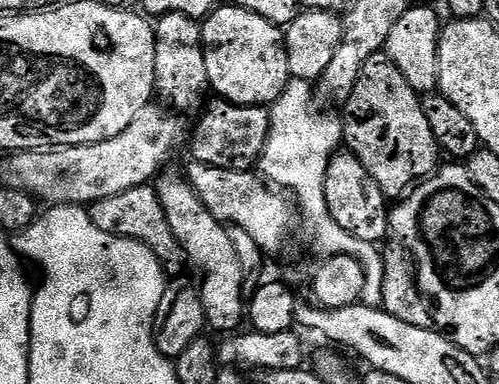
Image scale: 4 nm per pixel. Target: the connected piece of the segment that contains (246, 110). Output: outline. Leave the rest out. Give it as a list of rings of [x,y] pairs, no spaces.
[[[213,99],[204,106],[201,115],[193,129],[193,138],[189,141],[192,160],[196,164],[244,173],[258,168],[267,135],[271,131],[271,119],[266,106],[236,105],[230,101]]]

